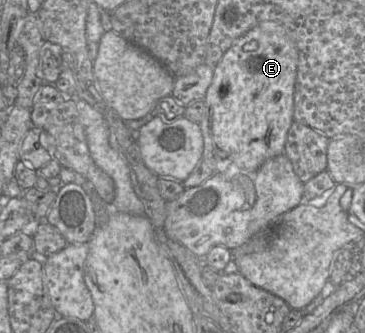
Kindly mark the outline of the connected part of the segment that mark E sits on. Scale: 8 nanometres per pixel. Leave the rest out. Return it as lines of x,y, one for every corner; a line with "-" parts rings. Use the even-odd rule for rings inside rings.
264,21
250,29
224,53
215,65
212,82
204,98
204,116
200,122
203,159
215,173
227,179
235,174
254,173
268,159
284,153
288,131
293,123
294,87
298,53
284,27

